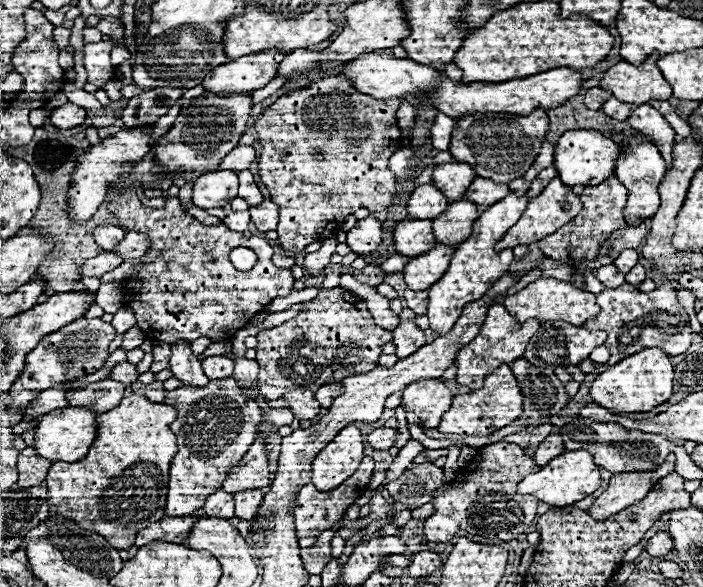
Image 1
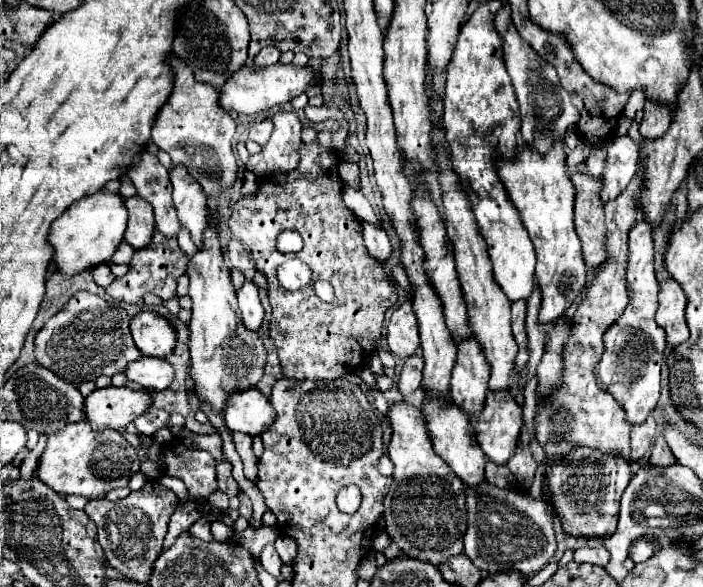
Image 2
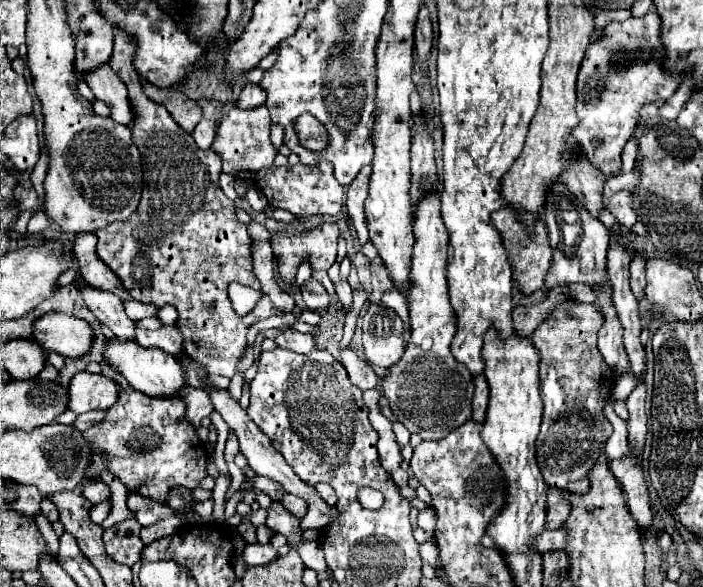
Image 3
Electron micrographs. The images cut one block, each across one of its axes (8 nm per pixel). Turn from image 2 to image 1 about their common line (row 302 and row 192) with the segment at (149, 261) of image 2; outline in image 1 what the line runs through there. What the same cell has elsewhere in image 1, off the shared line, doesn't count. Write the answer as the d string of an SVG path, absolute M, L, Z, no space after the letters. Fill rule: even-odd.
M140 186L128 188L124 196L118 196L114 200L110 200L108 208L110 208L112 214L116 214L116 218L120 220L120 224L126 230L144 232L152 240L150 250L142 258L144 266L132 278L128 278L124 282L124 286L126 286L126 290L124 290L126 304L128 304L128 308L134 310L136 326L144 330L144 336L148 340L166 342L166 344L176 344L178 340L194 342L200 336L212 338L214 342L232 340L234 334L242 326L246 326L258 312L262 312L272 300L284 298L292 292L294 278L292 278L290 268L278 268L278 266L272 264L274 248L264 238L252 236L252 238L246 240L240 232L232 232L224 224L220 224L220 226L200 224L196 218L186 216L182 212L178 198L168 198L166 196L166 206L164 208L148 208L140 202L140 198L136 194L138 188ZM238 246L246 246L246 248L250 248L258 254L256 266L248 272L236 270L230 262L230 252Z

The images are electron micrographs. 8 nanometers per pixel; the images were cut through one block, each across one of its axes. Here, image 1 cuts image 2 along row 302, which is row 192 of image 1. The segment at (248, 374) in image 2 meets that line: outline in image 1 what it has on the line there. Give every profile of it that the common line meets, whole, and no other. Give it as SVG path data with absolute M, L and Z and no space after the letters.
M216 170L206 172L194 180L192 202L198 208L222 208L238 196L238 172Z

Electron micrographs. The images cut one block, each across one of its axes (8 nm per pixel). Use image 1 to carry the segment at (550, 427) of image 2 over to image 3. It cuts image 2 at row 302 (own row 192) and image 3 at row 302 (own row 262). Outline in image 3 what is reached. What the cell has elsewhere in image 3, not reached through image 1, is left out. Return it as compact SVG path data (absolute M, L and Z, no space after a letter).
M566 300L558 304L554 316L546 318L532 336L532 344L540 352L540 398L544 402L536 460L548 486L578 494L586 492L590 464L594 464L612 434L612 424L602 414L602 406L612 392L614 370L596 348L600 326L602 314L592 304Z

